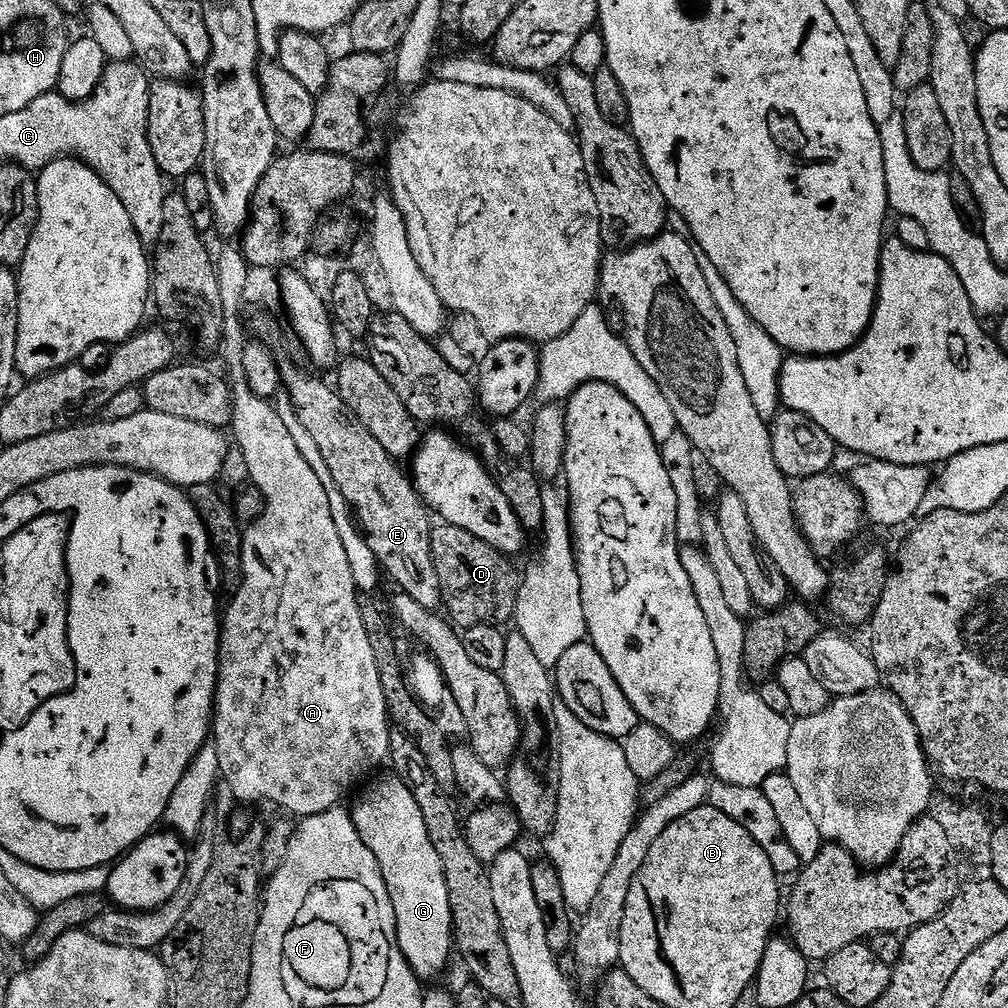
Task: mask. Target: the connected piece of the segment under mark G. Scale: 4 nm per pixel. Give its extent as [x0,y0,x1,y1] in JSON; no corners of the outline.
[351,774,454,982]

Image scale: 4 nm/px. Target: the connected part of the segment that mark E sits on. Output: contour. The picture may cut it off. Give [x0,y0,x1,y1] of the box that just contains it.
[280,358,442,609]

